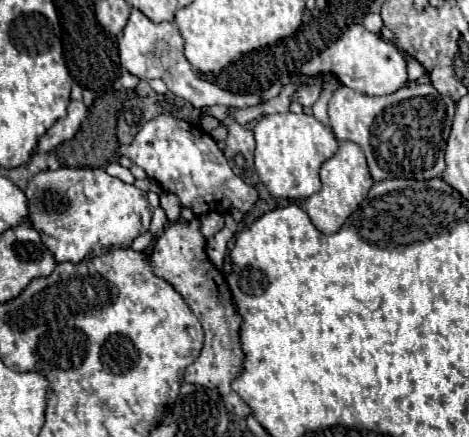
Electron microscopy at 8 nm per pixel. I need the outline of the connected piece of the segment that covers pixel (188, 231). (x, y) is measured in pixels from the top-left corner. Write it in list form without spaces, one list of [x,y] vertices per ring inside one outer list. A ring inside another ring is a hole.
[[[198,219],[188,223],[170,223],[164,233],[158,237],[152,255],[150,255],[152,273],[156,277],[168,281],[188,303],[188,307],[196,313],[202,329],[204,329],[204,347],[200,351],[200,357],[186,369],[186,383],[204,385],[208,389],[214,389],[224,399],[224,405],[230,413],[236,413],[238,417],[248,417],[252,411],[242,401],[238,393],[232,391],[230,383],[240,375],[240,367],[244,361],[244,351],[240,345],[240,315],[236,311],[236,305],[232,301],[232,293],[226,285],[226,279],[220,275],[220,271],[212,265],[212,261],[206,255],[206,239],[200,233]]]

